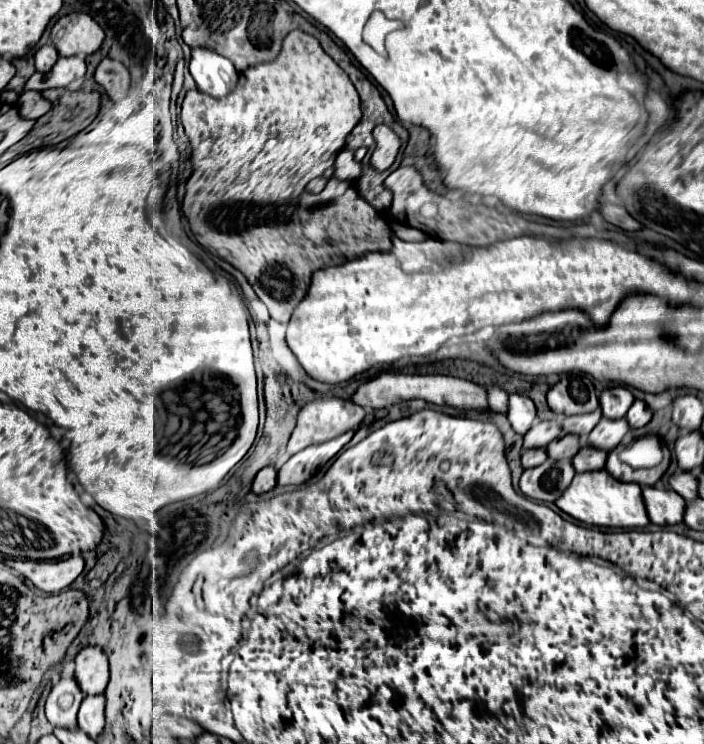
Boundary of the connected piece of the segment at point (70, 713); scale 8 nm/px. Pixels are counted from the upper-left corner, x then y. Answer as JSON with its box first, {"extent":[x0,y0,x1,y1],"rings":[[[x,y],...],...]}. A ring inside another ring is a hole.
{"extent":[46,678,84,728],"rings":[[[60,678],[58,684],[52,686],[48,698],[46,698],[46,716],[54,726],[66,726],[76,728],[76,714],[80,708],[84,694],[78,690],[76,678]]]}

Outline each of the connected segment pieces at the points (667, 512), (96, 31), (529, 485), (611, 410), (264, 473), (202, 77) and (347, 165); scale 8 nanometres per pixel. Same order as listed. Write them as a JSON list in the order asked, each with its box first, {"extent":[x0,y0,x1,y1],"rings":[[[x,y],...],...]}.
[{"extent":[642,486,686,526],"rings":[[[642,486],[642,494],[646,500],[648,516],[654,524],[666,526],[666,524],[680,524],[686,510],[686,500],[670,490],[670,488],[654,488],[654,486]]]},{"extent":[52,12,104,56],"rings":[[[72,12],[52,26],[52,42],[60,56],[88,56],[100,48],[104,30],[86,12]]]},{"extent":[520,460,576,502],"rings":[[[546,460],[538,468],[524,470],[520,490],[528,498],[540,502],[554,502],[570,486],[576,470],[570,460]]]},{"extent":[600,386,634,420],"rings":[[[612,386],[612,388],[606,388],[602,394],[600,394],[600,410],[602,410],[602,416],[610,418],[610,420],[618,420],[618,418],[624,418],[628,408],[632,406],[634,402],[634,396],[628,388],[624,386]]]},{"extent":[252,466,278,494],"rings":[[[266,466],[262,468],[256,478],[254,478],[254,484],[252,484],[252,492],[254,494],[264,494],[264,492],[270,492],[274,486],[276,486],[276,474],[278,470],[274,466]]]},{"extent":[190,48,238,98],"rings":[[[192,48],[190,74],[196,80],[196,86],[214,98],[226,96],[238,80],[234,64],[218,52],[206,48]]]},{"extent":[336,148,362,184],"rings":[[[344,148],[336,158],[336,176],[340,180],[348,180],[348,182],[356,184],[360,180],[360,174],[362,174],[362,168],[354,160],[354,152]]]}]

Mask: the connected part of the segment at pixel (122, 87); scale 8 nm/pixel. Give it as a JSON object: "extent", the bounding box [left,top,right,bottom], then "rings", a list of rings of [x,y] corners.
{"extent":[94,58,130,102],"rings":[[[104,58],[100,62],[100,66],[96,68],[94,78],[96,78],[98,84],[104,86],[104,90],[108,92],[108,96],[110,96],[112,102],[118,102],[118,100],[122,100],[128,94],[130,74],[128,74],[126,66],[120,64],[120,62],[116,62],[116,60]]]}

